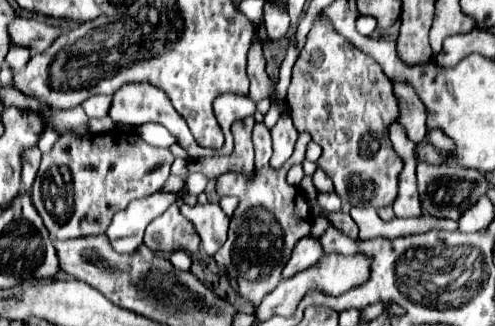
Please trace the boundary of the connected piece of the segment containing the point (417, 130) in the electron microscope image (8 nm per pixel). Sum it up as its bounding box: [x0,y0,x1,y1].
[393,83,427,143]

